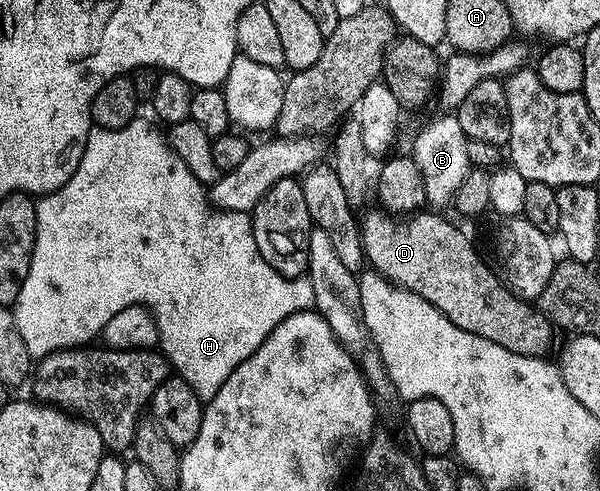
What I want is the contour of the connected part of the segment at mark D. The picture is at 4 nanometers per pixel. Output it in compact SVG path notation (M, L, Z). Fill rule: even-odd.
M384 211L366 212L361 226L361 242L365 248L365 260L374 265L380 276L388 277L394 285L417 293L427 303L431 303L440 313L447 315L455 327L463 327L463 331L471 331L483 335L483 339L491 339L491 343L499 343L507 347L507 351L515 351L524 357L544 358L545 353L553 345L555 326L536 304L526 298L519 297L509 290L496 272L485 266L485 261L473 250L469 237L461 229L456 229L447 218L441 217L437 211L421 211L410 216L406 225L400 225L400 220L394 219Z

